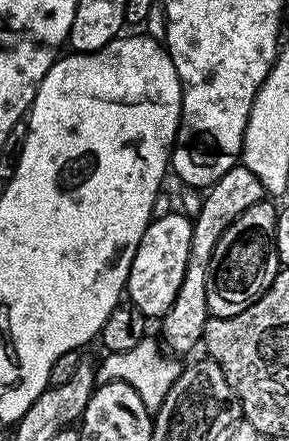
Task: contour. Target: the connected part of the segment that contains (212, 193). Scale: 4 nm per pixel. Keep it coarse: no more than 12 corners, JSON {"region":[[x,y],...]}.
{"region":[[238,162],[192,217],[183,286],[160,321],[164,347],[202,343],[207,270],[223,230],[265,187]]}

